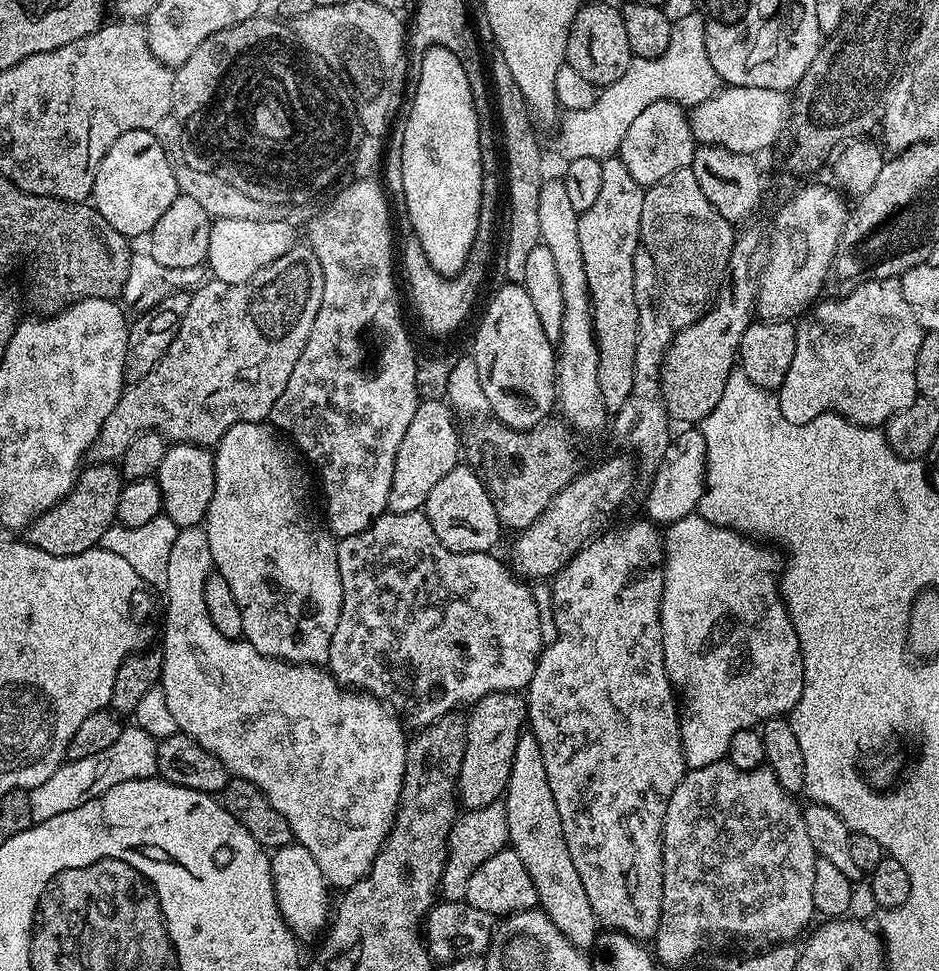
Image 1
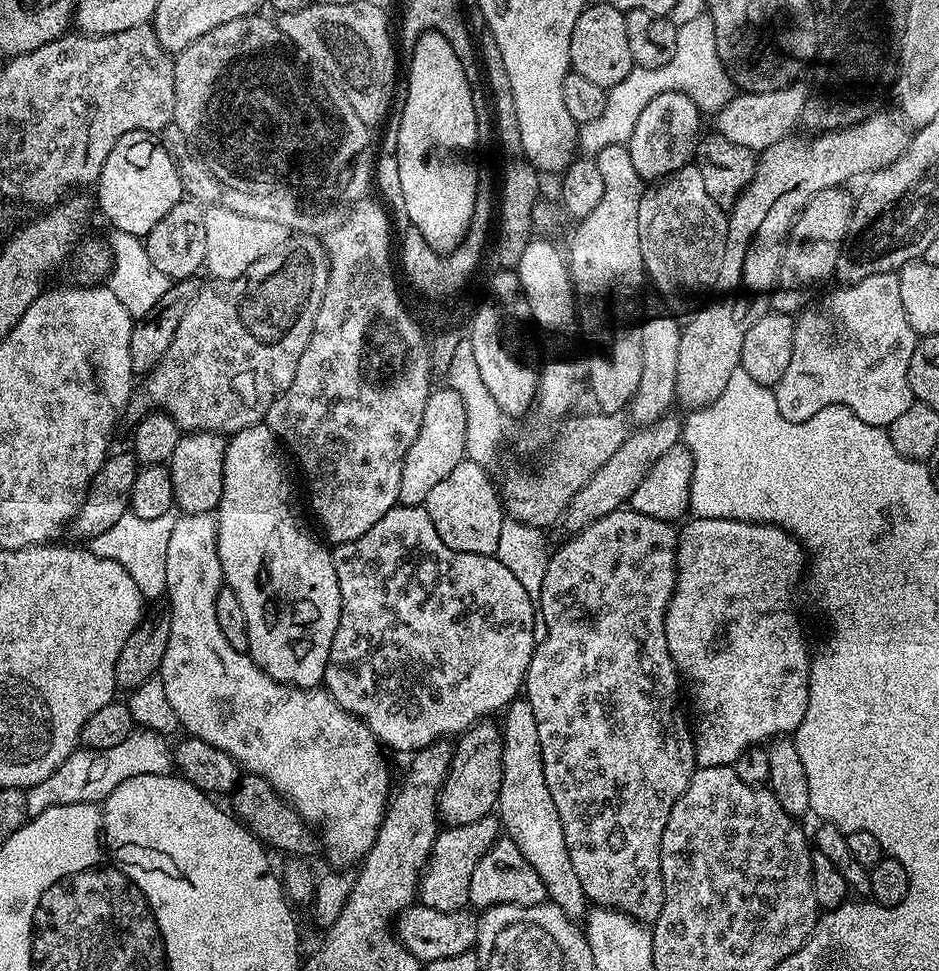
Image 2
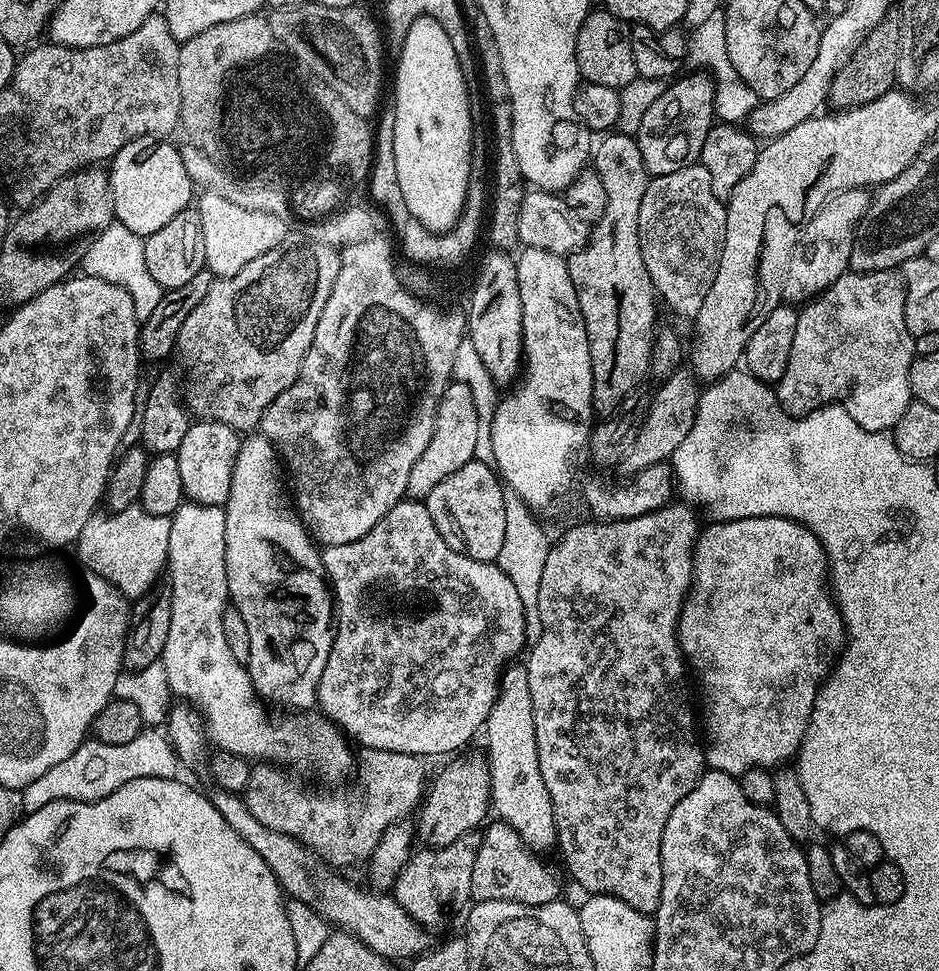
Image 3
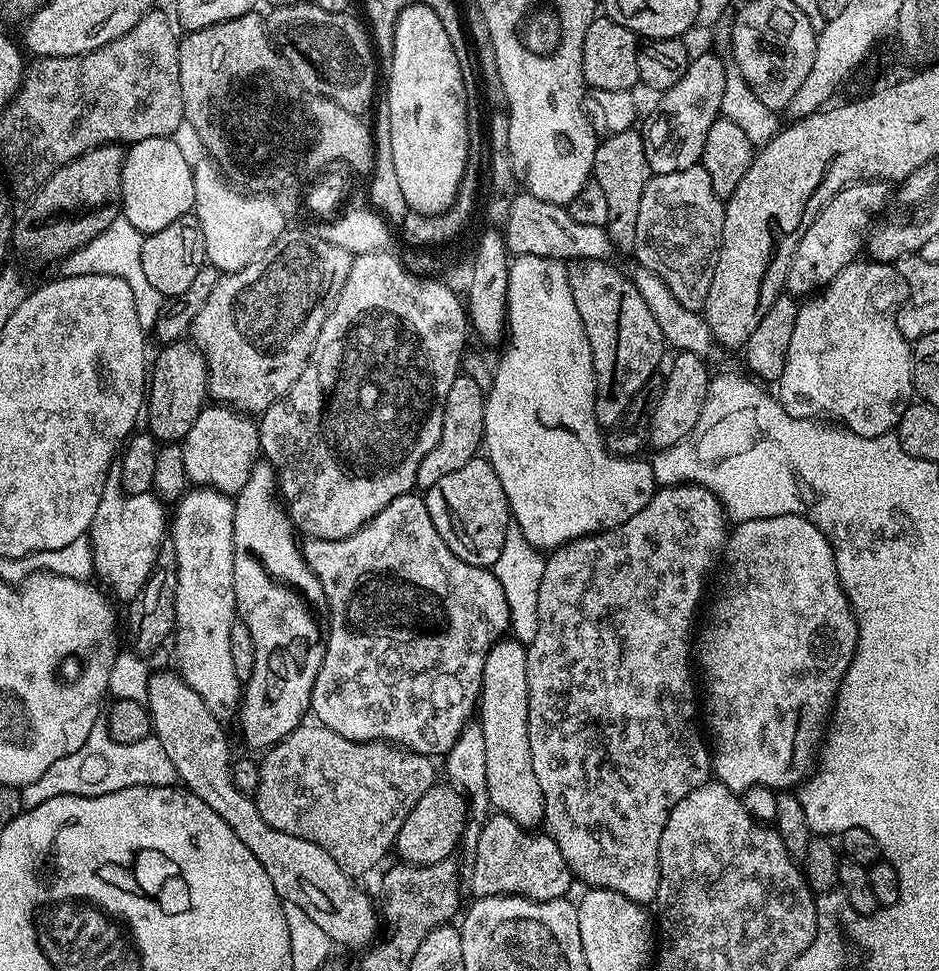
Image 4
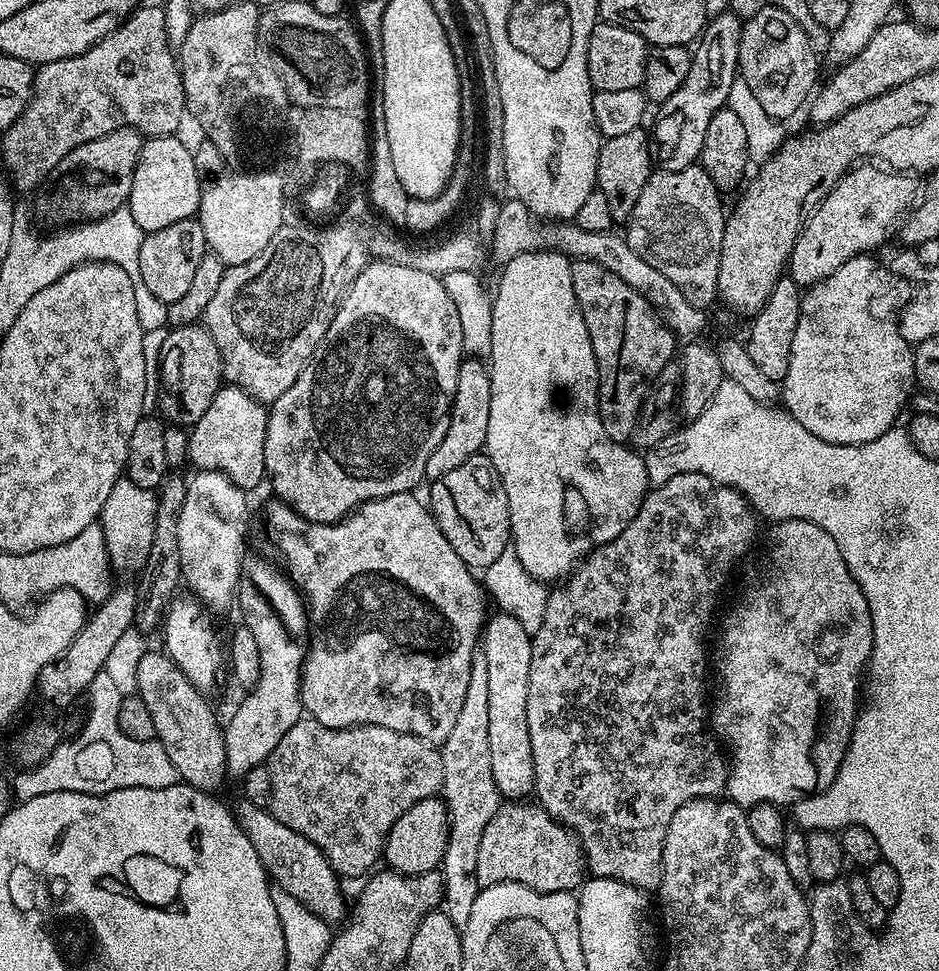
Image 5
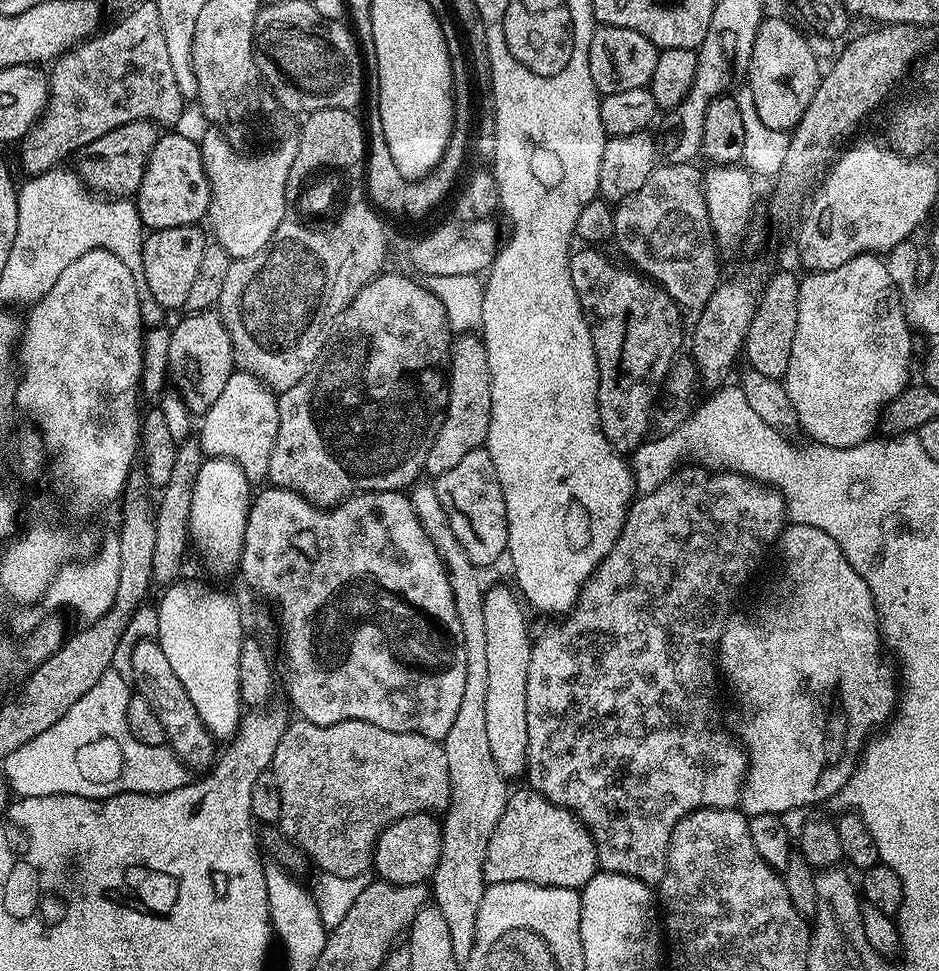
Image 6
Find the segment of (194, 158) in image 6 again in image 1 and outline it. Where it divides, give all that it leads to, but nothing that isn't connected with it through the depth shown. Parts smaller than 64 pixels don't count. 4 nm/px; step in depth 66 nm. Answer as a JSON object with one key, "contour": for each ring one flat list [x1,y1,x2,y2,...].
{"contour":[[143,128,122,134,122,138,106,150,106,158,102,158,94,178,90,200,96,212,102,214,118,234,144,238,177,195,174,170,170,170,170,162,166,162,166,154,162,154,162,146,158,146,155,131]]}

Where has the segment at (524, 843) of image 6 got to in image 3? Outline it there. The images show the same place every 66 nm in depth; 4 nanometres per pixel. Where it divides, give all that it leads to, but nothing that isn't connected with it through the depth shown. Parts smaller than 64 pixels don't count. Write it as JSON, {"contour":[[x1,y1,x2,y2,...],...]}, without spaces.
{"contour":[[503,822,495,823,489,823,480,837,478,858,474,858,474,874,470,881,471,895,477,901,505,900,526,906,542,906,557,899,561,895,559,874,544,861,541,853,525,846,518,830]]}

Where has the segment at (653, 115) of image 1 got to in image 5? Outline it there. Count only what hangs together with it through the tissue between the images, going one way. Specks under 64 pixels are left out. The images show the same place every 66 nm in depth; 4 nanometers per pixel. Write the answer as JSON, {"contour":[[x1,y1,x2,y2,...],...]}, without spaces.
{"contour":[[729,10,709,19,692,52,692,65,690,74,686,74,686,82,682,82,682,86,678,86,678,90,659,105,656,125,650,128,650,144,654,149,655,163,665,172,682,170,699,161,710,118,727,105,730,86,738,79,740,66,742,20,734,12]]}

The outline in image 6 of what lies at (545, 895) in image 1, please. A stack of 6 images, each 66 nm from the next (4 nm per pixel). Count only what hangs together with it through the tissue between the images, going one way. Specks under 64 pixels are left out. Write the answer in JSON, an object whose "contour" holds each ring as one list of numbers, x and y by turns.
{"contour":[[496,584,485,587,484,601,482,602,482,619,486,621,486,738,490,741,490,754,494,754,494,766,498,766,498,770,506,778,512,776,523,777,528,766,528,731,526,730,526,678,530,674,530,654,534,643,533,633,528,633,528,620,524,617,524,610,520,606,521,601,517,593,511,587,507,588,504,584]]}

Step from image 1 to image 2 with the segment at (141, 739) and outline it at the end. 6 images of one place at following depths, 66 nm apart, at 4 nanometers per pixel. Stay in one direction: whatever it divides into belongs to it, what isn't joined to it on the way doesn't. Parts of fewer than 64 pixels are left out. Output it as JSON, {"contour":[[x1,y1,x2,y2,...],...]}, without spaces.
{"contour":[[134,730,126,742,118,742,118,746,110,746,110,750,81,747,71,752,50,778,42,778,42,782,27,789,24,811,34,817,42,814,42,810,50,810,50,806,89,804,106,798,106,794,110,794,114,786,122,786,126,778,138,778,138,774,165,774,173,767,172,748,167,742,156,732]]}

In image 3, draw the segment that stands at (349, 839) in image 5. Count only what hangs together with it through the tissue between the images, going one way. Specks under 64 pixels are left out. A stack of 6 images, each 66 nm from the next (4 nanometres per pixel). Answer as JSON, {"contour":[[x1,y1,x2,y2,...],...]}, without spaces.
{"contour":[[373,748,367,749,363,755,361,760,359,757,358,768,360,764,360,776,364,779,364,800,356,792,332,793,323,792,320,788,307,788,302,781,295,780,288,773,291,771,287,767,275,762,256,762,252,764,250,782,246,782,242,793,246,810,250,810,250,814,254,814,258,822,262,822,262,826,302,842,302,846,324,857,337,869,344,870,347,864,356,864,359,860,367,861,390,825,405,821,407,815,417,809,426,790,426,779,424,780,425,761,419,756]]}

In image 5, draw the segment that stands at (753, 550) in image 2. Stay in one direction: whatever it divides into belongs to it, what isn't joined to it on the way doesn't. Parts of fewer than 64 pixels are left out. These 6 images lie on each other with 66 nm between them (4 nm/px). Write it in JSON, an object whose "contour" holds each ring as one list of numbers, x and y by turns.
{"contour":[[778,520,771,525,772,528,764,536,764,549,760,552,760,557,756,560,756,569,752,572,752,577,748,580,748,585,740,592,740,597,736,600,736,605,728,612,728,617,724,620,724,625,720,628,720,649,717,650,716,664,714,660,714,668,720,671,720,684,724,687,724,697,720,701,715,701,714,707,710,712,710,728,714,733,717,741,726,749,727,759,730,761,728,765,728,786,726,789,727,799,732,800,738,807,745,810,755,807,758,803,771,803,779,806,795,806,799,800,803,800,806,794,821,792,826,790,834,782,836,772,840,768,842,758,848,749,848,743,852,737,852,728,856,724,858,715,858,696,856,700,856,648,871,649,872,646,872,619,870,618,870,606,866,606,866,594,859,592,858,582,854,582,854,578,850,574,850,570,846,566,846,562,840,560,838,554,838,546,834,543,834,538,830,538,830,534,826,534,826,530,816,528,814,522,806,522,805,520]]}

